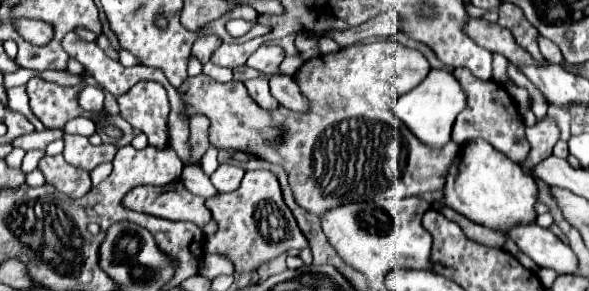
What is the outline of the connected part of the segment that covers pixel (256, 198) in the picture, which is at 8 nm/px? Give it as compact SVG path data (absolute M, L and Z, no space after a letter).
M269 170L245 172L235 192L217 192L205 200L205 206L211 210L211 216L217 224L217 232L207 236L205 252L225 256L233 262L235 272L251 272L291 248L307 248L307 238L303 238L293 212L283 200L279 180Z

